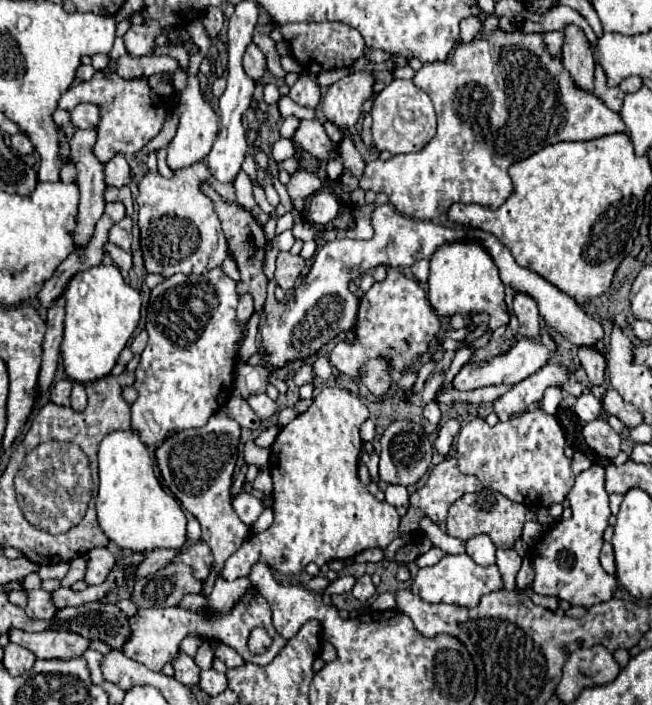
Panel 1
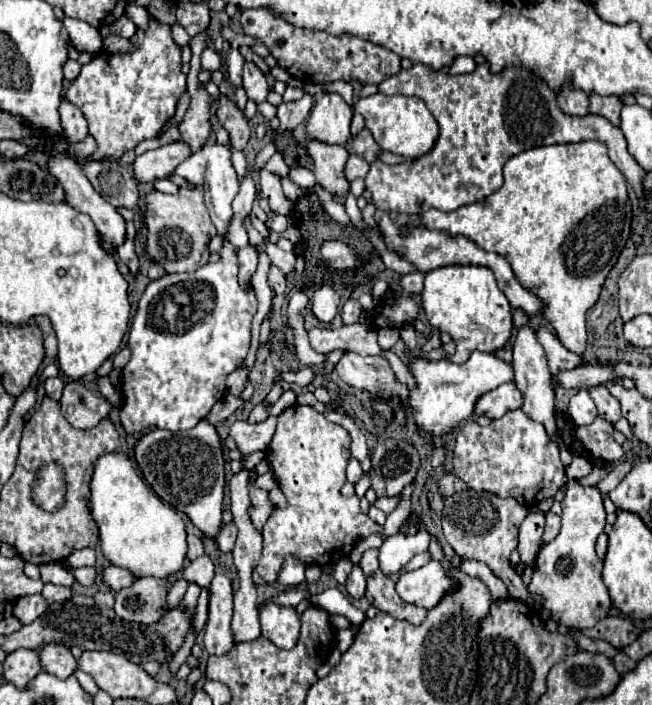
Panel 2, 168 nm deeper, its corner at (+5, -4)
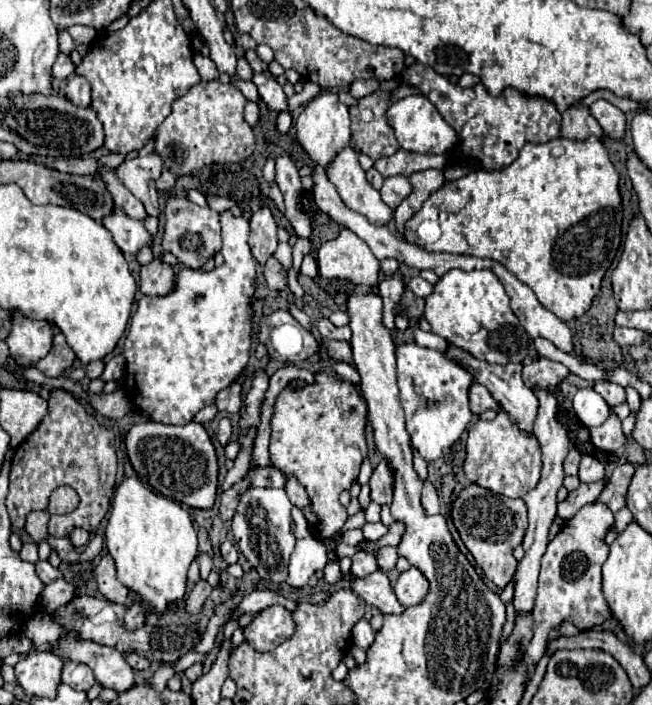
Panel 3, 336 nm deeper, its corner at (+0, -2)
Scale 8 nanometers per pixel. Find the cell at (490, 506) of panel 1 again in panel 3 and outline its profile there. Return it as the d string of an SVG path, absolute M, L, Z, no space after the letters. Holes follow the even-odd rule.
M467 485L453 499L451 519L461 535L461 541L475 557L485 577L489 577L499 589L503 589L515 575L517 561L513 557L513 549L521 545L527 531L527 507L523 499L509 499L503 495L493 495L489 489L483 489L479 485Z

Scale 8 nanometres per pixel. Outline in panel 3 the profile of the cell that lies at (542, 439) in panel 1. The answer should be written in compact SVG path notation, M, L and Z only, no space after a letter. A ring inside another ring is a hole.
M499 411L493 421L479 419L471 425L463 463L463 471L471 483L505 497L523 497L527 491L535 489L535 483L539 483L541 469L539 439L535 439L533 433L521 431L505 411Z

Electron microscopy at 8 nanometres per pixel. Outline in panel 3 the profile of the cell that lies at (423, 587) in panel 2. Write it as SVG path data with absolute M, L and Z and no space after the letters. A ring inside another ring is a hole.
M411 567L411 569L407 569L405 573L399 575L393 589L395 589L395 595L397 595L399 603L409 607L409 605L419 605L427 597L429 583L417 567Z

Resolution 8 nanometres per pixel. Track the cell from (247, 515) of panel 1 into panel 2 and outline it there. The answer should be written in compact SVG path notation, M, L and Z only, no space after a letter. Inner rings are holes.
M228 523L228 525L222 529L220 539L218 539L218 547L220 547L222 553L230 553L230 551L232 551L234 541L236 541L236 533L238 533L238 529L236 529L234 523Z

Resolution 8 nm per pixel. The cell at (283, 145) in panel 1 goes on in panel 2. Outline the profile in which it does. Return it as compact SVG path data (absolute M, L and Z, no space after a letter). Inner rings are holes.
M274 153L274 155L272 155L268 161L266 161L264 169L268 169L270 173L274 173L278 179L288 177L288 171L290 171L290 167L284 163L284 157L282 157L280 153Z

